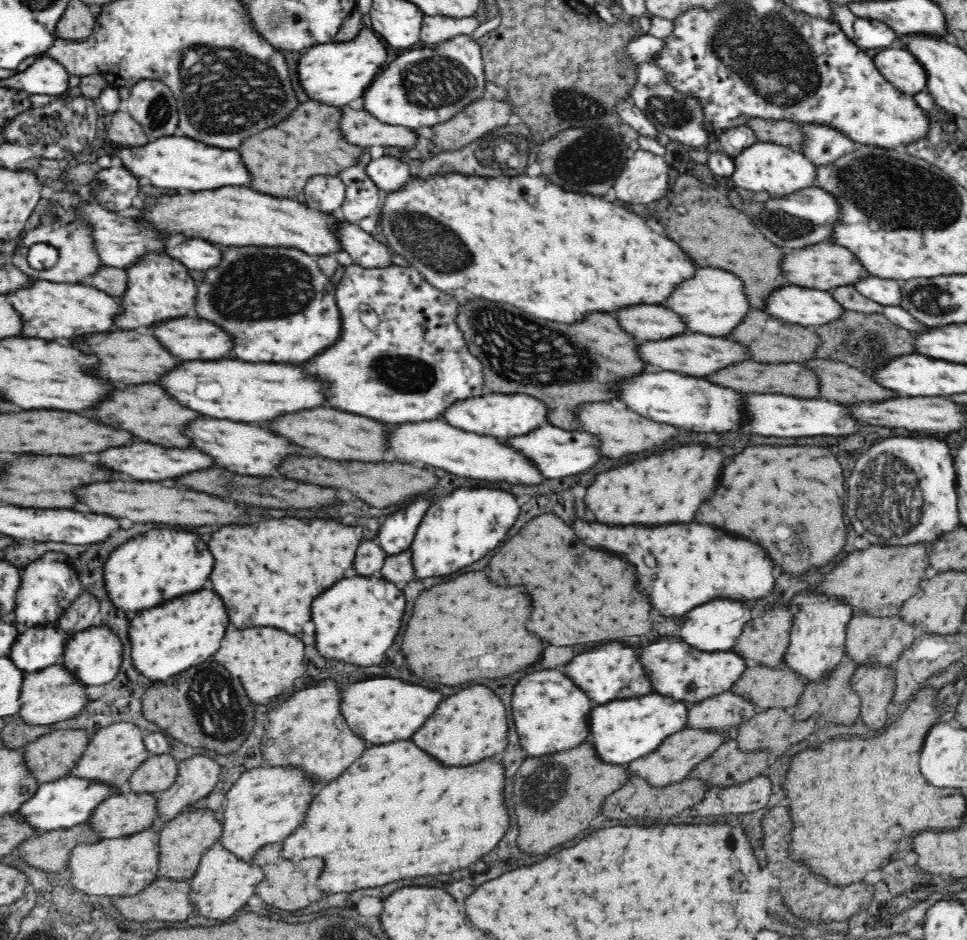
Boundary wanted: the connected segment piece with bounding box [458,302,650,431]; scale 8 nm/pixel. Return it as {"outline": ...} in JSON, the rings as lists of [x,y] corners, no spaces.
{"outline":[[[472,302],[464,310],[460,306],[458,326],[468,349],[484,362],[484,370],[488,370],[486,384],[494,392],[528,394],[552,402],[548,420],[566,430],[584,430],[576,413],[582,404],[618,400],[622,380],[650,368],[638,352],[640,342],[636,336],[626,332],[612,314],[598,314],[588,322],[558,324],[534,318],[504,302]]]}

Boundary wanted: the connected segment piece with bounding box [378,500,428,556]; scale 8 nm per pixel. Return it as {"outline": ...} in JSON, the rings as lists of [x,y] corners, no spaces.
{"outline":[[[422,500],[398,514],[388,516],[382,522],[380,532],[378,532],[378,544],[380,544],[382,552],[388,556],[394,556],[394,554],[408,550],[426,510],[428,510],[428,502]]]}

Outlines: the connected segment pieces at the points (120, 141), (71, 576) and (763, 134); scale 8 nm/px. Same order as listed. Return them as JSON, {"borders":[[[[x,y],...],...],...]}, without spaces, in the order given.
{"borders":[[[[124,109],[112,114],[111,122],[106,130],[111,142],[116,146],[144,148],[146,144],[150,143],[150,137],[143,130],[143,126]]],[[[48,552],[44,558],[32,562],[22,570],[22,586],[18,590],[16,602],[16,620],[20,624],[32,626],[56,626],[60,616],[66,614],[72,602],[83,592],[81,584],[76,580],[74,570],[68,566],[66,558],[56,552]]],[[[754,117],[746,120],[745,126],[754,133],[757,142],[793,146],[803,141],[802,131],[794,121]]]]}

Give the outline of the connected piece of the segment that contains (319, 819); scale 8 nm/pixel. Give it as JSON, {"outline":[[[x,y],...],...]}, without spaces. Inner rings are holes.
{"outline":[[[412,742],[368,748],[340,778],[326,784],[312,798],[304,822],[296,834],[284,840],[284,850],[300,858],[322,858],[324,870],[318,876],[318,890],[324,894],[356,892],[384,886],[416,876],[450,874],[488,854],[508,830],[508,816],[502,802],[504,772],[498,762],[480,762],[464,768],[444,768],[422,754]]]}

